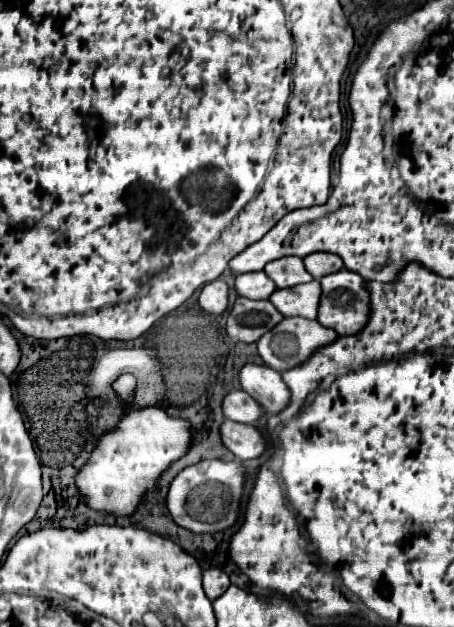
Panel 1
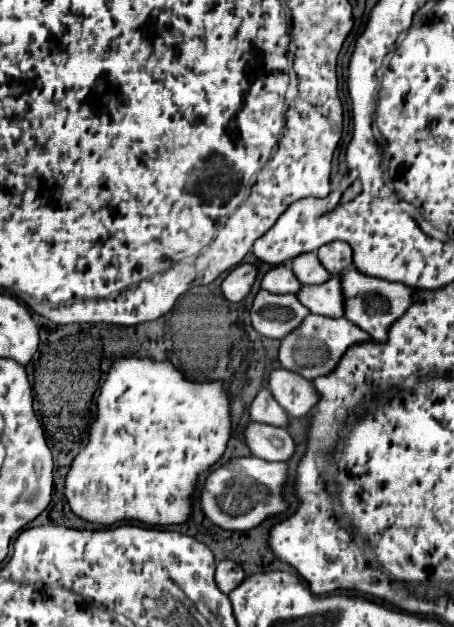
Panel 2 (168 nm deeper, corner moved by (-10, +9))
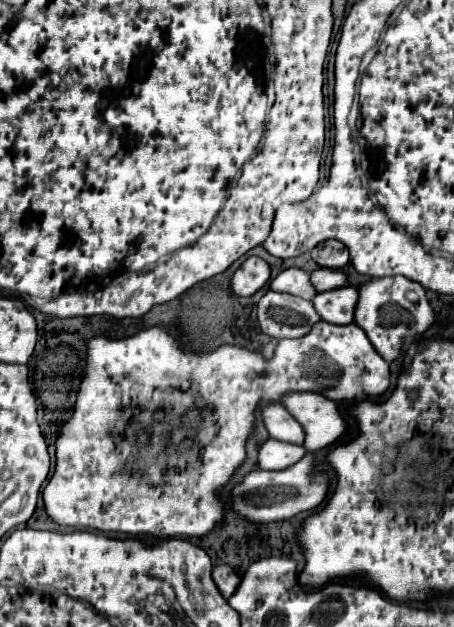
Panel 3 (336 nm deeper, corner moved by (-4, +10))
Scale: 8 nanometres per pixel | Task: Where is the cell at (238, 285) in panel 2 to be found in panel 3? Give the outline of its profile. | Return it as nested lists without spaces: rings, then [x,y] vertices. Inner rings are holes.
[[[248,257],[234,273],[230,289],[234,295],[250,297],[270,279],[270,267],[260,257]]]

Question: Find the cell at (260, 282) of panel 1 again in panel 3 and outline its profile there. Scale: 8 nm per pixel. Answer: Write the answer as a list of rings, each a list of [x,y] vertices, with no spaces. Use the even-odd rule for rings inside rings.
[[[296,267],[280,271],[270,281],[270,289],[290,293],[290,295],[296,295],[296,297],[302,297],[302,299],[310,299],[316,293],[316,289],[310,285],[310,275],[302,269],[296,269]]]

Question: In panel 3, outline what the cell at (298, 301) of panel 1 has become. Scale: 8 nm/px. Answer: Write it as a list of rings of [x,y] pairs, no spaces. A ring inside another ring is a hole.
[[[338,287],[316,293],[312,305],[316,313],[322,317],[322,321],[346,325],[354,321],[354,301],[358,301],[358,291],[354,287]]]

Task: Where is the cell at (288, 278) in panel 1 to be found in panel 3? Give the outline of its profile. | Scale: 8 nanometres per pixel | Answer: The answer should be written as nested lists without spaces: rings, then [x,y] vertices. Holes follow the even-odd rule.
[[[316,269],[310,273],[310,283],[316,291],[336,289],[342,285],[348,285],[348,277],[342,271],[330,271],[330,269]]]

